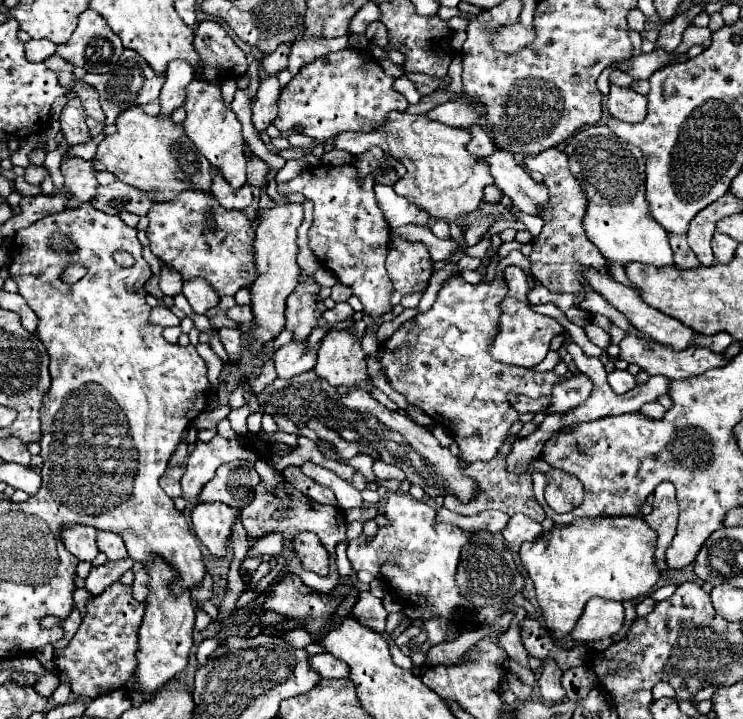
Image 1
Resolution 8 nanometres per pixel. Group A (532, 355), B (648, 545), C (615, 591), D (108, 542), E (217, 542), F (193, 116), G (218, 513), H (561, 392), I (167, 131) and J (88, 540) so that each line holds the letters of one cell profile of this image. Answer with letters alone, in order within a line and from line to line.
A
B C
D
E G
F
H
I
J

